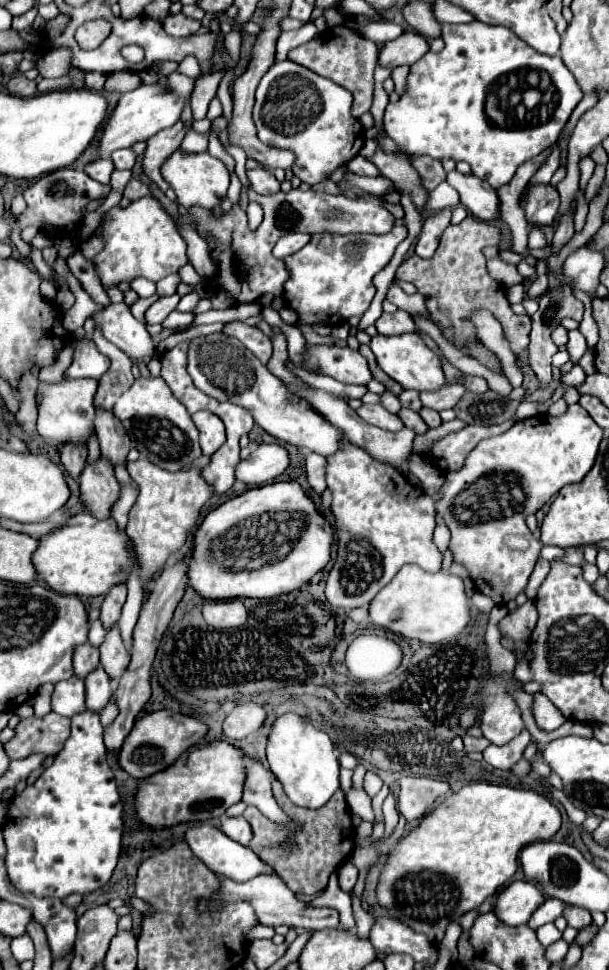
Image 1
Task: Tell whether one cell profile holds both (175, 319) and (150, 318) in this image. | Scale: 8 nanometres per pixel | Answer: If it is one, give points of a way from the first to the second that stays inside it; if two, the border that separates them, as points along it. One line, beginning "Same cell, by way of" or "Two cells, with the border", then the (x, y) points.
Two cells, with the border (161, 324), (161, 322), (163, 322), (163, 320), (165, 320), (165, 318), (167, 318), (167, 316), (171, 312), (173, 312), (173, 310), (177, 309)

